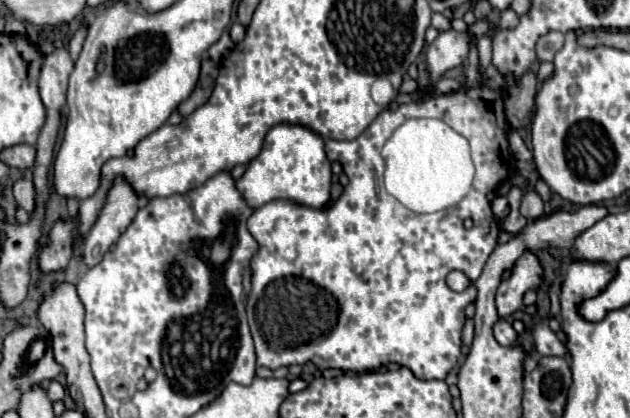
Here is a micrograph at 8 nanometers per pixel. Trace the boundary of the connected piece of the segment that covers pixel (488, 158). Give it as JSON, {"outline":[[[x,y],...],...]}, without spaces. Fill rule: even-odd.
{"outline":[[[486,85],[462,89],[450,95],[426,93],[418,103],[400,105],[396,111],[382,111],[376,121],[354,141],[326,139],[326,155],[330,161],[338,161],[350,179],[342,195],[330,207],[312,209],[292,201],[272,201],[258,207],[246,223],[250,235],[258,243],[258,251],[250,261],[252,291],[248,293],[246,303],[248,325],[256,345],[256,363],[272,371],[278,367],[314,363],[320,371],[342,369],[356,373],[398,363],[408,367],[418,379],[444,379],[460,357],[460,333],[466,321],[464,309],[476,299],[474,283],[466,291],[456,293],[446,285],[446,275],[458,269],[466,273],[470,281],[478,279],[500,235],[498,221],[490,209],[488,193],[506,179],[508,157],[512,157],[502,93],[490,91]],[[420,117],[432,117],[448,123],[448,127],[464,135],[470,143],[476,167],[474,183],[468,195],[448,211],[424,215],[408,211],[386,193],[376,175],[372,155],[382,151],[384,143],[390,139],[392,131],[400,127],[400,123]],[[466,217],[472,217],[472,229],[464,229],[462,221]]]}

